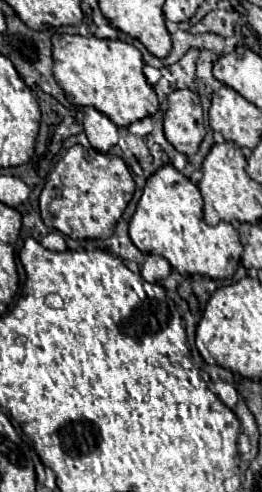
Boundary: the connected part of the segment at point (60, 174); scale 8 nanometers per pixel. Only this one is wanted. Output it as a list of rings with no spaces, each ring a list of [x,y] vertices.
[[[77,144],[67,150],[45,182],[39,198],[41,218],[45,226],[59,230],[73,240],[109,238],[127,202],[133,198],[133,192],[135,182],[127,164],[119,156],[109,156]]]

